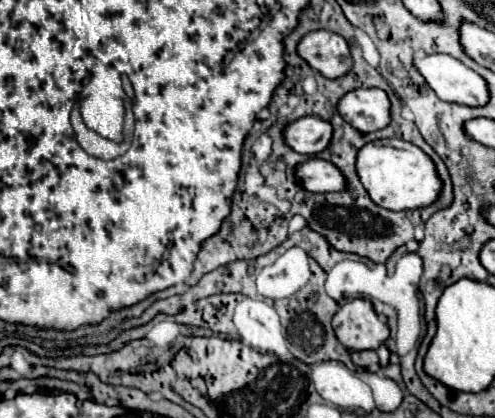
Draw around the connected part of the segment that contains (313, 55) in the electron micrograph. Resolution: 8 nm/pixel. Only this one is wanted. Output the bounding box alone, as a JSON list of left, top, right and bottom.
[297,30,351,78]

